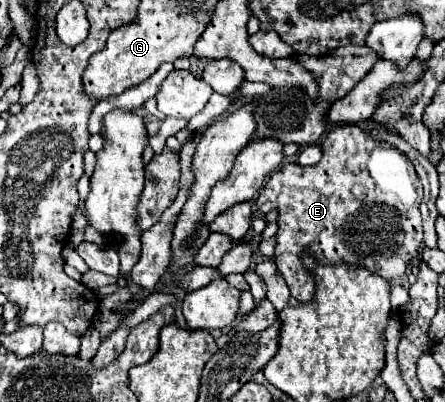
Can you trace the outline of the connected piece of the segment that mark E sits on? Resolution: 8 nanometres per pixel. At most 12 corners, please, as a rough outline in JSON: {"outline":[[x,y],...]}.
{"outline":[[352,123],[320,163],[284,165],[274,261],[314,297],[300,251],[390,281],[422,243],[412,161]]}

